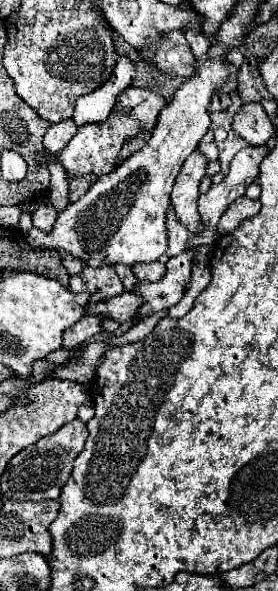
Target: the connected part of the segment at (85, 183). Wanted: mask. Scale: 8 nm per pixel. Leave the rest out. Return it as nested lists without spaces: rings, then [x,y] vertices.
[[[84,175],[84,177],[78,177],[78,179],[68,179],[68,187],[70,187],[70,201],[78,201],[80,197],[84,197],[84,193],[96,183],[96,175]]]

